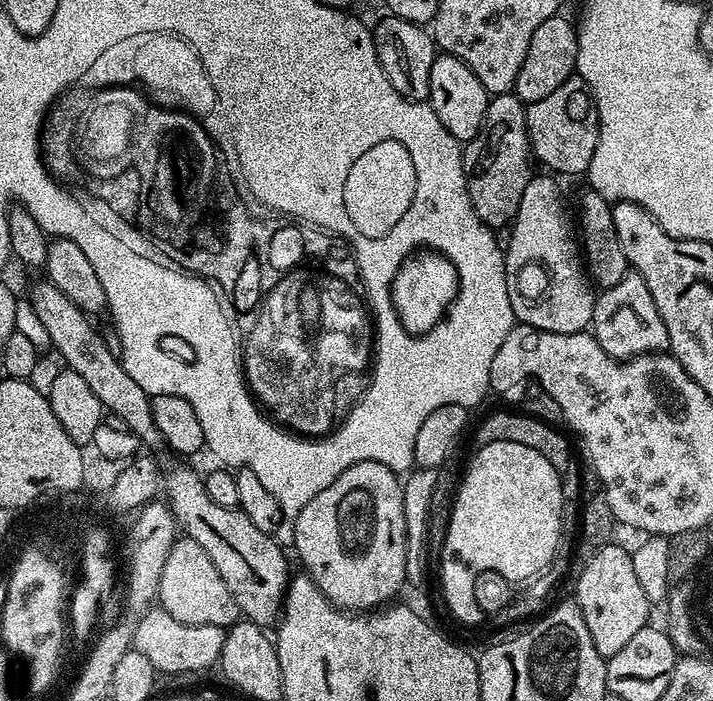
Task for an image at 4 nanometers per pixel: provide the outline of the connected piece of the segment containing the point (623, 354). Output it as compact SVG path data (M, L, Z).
M629 271L622 282L618 282L618 286L605 288L597 295L590 331L598 346L602 346L602 350L616 360L632 360L635 356L664 352L668 348L662 314L658 314L658 306L654 306L654 298L650 298L646 282L642 282L640 275L634 271Z

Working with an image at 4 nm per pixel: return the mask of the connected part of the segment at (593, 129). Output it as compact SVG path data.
M575 74L569 76L558 90L551 92L547 98L538 98L538 102L527 105L526 130L532 143L532 154L537 161L545 164L547 171L552 174L564 176L576 176L587 173L590 166L590 158L594 158L594 146L598 146L598 134L600 133L600 119L592 92L586 86L586 82Z

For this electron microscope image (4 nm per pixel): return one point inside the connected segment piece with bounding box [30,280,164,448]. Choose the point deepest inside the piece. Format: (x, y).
(78, 343)

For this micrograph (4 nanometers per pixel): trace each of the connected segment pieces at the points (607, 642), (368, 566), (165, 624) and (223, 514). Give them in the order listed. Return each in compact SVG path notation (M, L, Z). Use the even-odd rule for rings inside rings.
M605 542L591 553L592 556L584 564L580 577L576 580L576 605L582 610L582 618L586 618L586 630L590 630L590 642L594 642L594 650L605 658L618 654L638 630L649 627L650 603L638 582L634 570L632 553L626 547L619 548L613 542Z
M358 462L338 474L326 490L302 506L295 521L294 553L304 563L303 571L334 607L376 610L406 584L404 486L401 477L382 462Z
M153 606L135 621L131 647L146 654L150 666L154 666L157 673L169 672L172 676L180 676L183 672L204 672L207 668L215 669L222 654L224 634L225 629L218 626L198 626L178 622L178 618L171 616L165 608Z
M176 468L169 476L167 473L162 488L165 493L168 491L166 503L183 535L198 542L198 546L210 554L210 562L214 562L214 570L222 574L222 582L226 582L239 615L249 624L271 629L280 619L290 579L285 549L277 544L275 535L268 533L267 536L244 510L218 506L218 502L206 494L201 473L192 468Z

